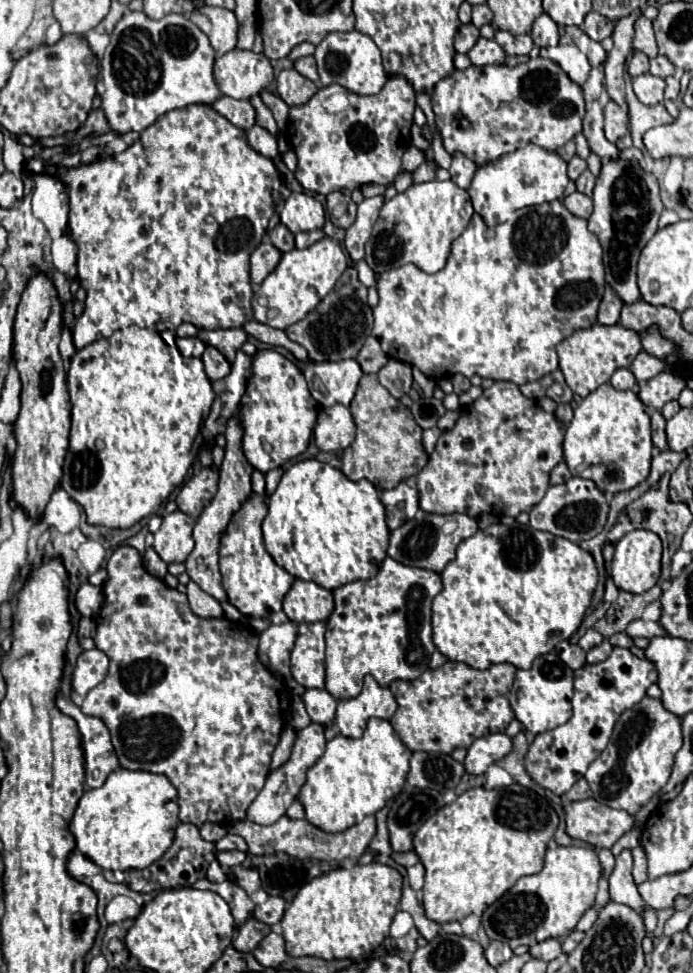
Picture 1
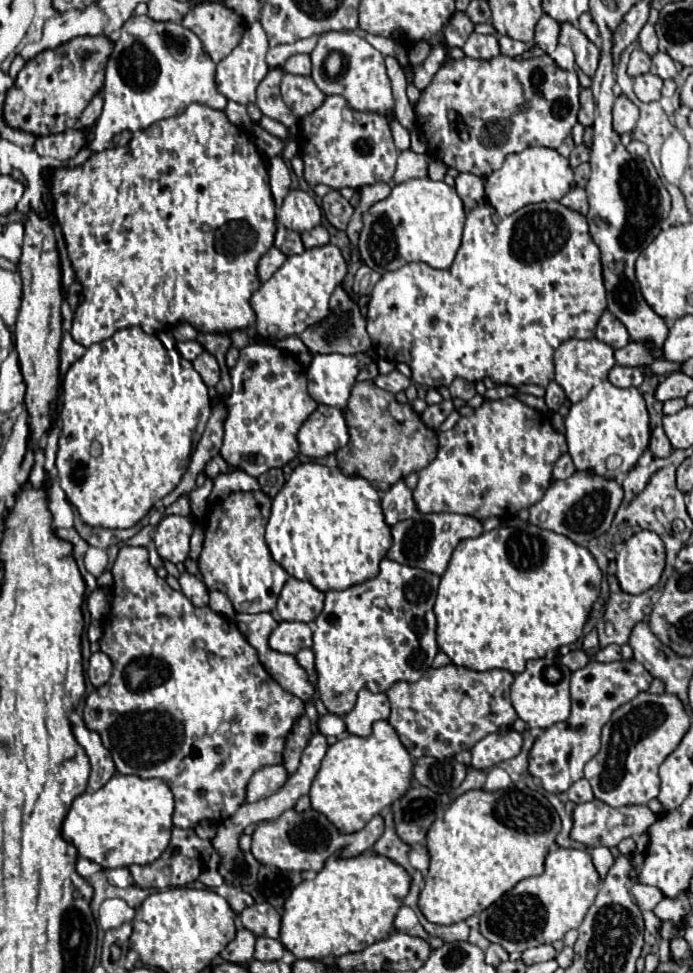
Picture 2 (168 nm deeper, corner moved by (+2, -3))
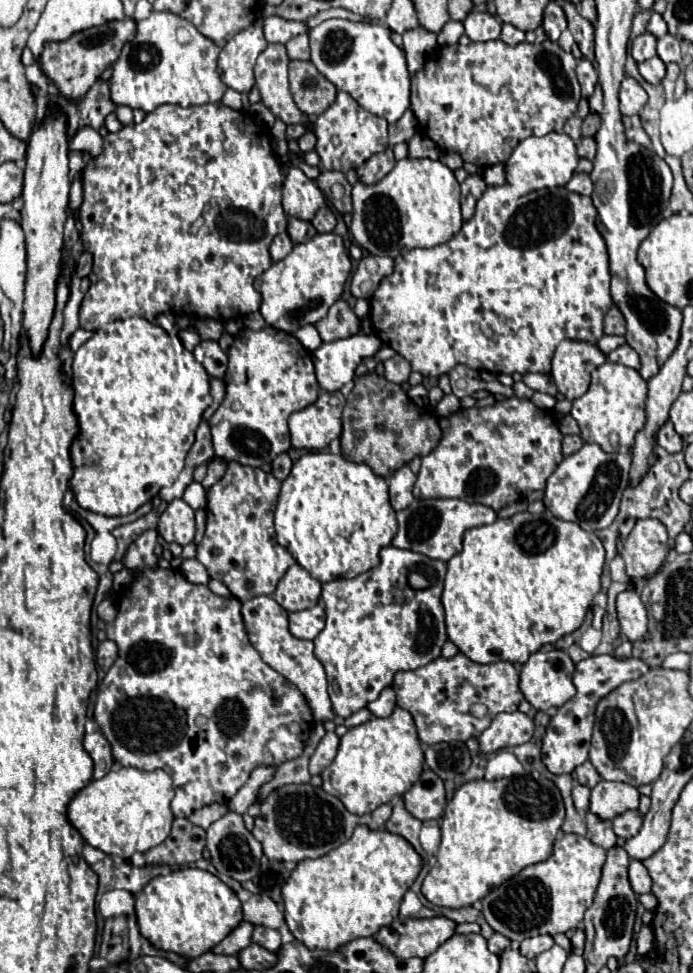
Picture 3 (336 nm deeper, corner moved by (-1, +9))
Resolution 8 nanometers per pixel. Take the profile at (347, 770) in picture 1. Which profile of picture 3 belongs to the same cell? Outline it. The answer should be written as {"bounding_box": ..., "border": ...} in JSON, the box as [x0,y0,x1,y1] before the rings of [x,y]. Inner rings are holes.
{"bounding_box":[322,708,424,814],"border":[[[396,708],[388,718],[372,716],[368,722],[350,728],[340,738],[334,762],[322,772],[322,788],[340,798],[352,814],[368,814],[380,804],[402,796],[420,778],[424,766],[422,742],[408,710]]]}

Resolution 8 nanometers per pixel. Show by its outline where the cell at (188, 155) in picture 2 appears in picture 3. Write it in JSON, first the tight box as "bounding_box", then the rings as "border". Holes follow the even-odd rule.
{"bounding_box":[78,102,286,332],"border":[[[208,102],[202,106],[188,106],[188,108],[164,104],[156,108],[154,112],[146,114],[146,118],[140,124],[128,124],[116,134],[108,134],[104,138],[104,152],[98,158],[90,160],[90,164],[86,166],[82,174],[82,182],[84,182],[84,202],[78,210],[78,218],[82,222],[80,236],[82,236],[84,250],[92,252],[94,256],[94,268],[88,276],[92,286],[86,292],[84,302],[80,306],[80,328],[94,332],[112,320],[128,318],[132,314],[154,322],[156,316],[162,312],[172,312],[176,316],[192,316],[192,318],[214,318],[214,320],[228,322],[232,318],[256,312],[260,308],[260,292],[254,288],[254,278],[270,268],[272,258],[268,254],[268,248],[272,244],[272,238],[280,230],[280,222],[286,218],[282,210],[282,202],[280,202],[284,174],[282,174],[278,158],[274,156],[268,130],[256,126],[256,122],[250,120],[248,114],[228,108],[222,102]],[[206,204],[218,208],[216,218],[210,220],[210,226],[204,226],[204,230],[198,230],[198,234],[190,234],[192,222],[204,214]]]}

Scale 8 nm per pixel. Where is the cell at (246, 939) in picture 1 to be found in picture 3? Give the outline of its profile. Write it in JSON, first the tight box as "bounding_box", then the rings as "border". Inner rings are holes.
{"bounding_box":[212,922,254,956],"border":[[[242,922],[238,928],[234,928],[220,944],[212,948],[216,954],[226,954],[226,956],[236,956],[240,950],[244,950],[252,942],[252,930],[254,926],[248,922]]]}

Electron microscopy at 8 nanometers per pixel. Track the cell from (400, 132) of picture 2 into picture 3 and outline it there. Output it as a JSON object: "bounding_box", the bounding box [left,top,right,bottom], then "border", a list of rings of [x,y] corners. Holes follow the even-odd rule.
{"bounding_box":[308,18,410,122],"border":[[[332,18],[308,32],[312,64],[326,76],[340,92],[350,94],[364,110],[396,122],[410,108],[410,72],[406,56],[400,46],[390,38],[388,24],[352,22]]]}

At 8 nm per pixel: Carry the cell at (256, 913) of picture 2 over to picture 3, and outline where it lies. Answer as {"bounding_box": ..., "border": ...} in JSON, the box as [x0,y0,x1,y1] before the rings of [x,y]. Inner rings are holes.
{"bounding_box":[244,894,284,928],"border":[[[254,894],[244,904],[244,920],[254,926],[280,928],[284,924],[284,914],[278,910],[276,902],[268,894]]]}

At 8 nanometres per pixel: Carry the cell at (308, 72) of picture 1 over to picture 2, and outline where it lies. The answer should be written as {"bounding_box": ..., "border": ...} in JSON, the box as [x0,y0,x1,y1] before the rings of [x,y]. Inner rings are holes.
{"bounding_box":[283,54,311,76],"border":[[[295,54],[291,56],[285,66],[283,66],[285,72],[291,72],[291,74],[301,74],[301,76],[309,76],[311,74],[311,58],[309,54]]]}

